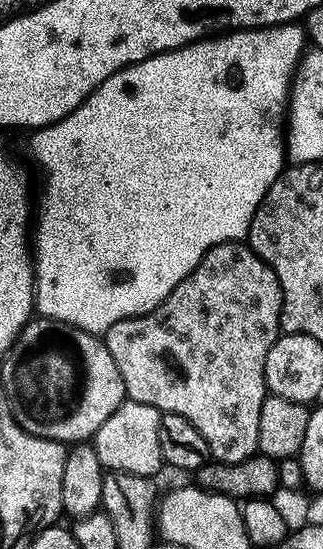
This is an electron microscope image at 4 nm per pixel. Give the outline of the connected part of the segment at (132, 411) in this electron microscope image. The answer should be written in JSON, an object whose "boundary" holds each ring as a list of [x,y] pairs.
{"boundary":[[[125,401],[120,408],[96,430],[94,446],[101,467],[112,473],[152,477],[162,467],[160,457],[161,412],[150,405]]]}

